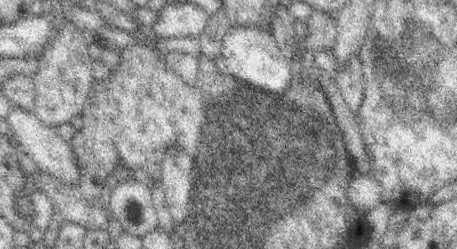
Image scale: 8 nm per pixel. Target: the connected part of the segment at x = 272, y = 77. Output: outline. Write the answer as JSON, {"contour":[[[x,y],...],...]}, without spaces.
{"contour":[[[260,26],[231,27],[222,39],[221,55],[225,59],[225,69],[228,69],[232,77],[256,85],[260,89],[282,93],[292,83],[295,68],[279,50],[272,33]]]}

